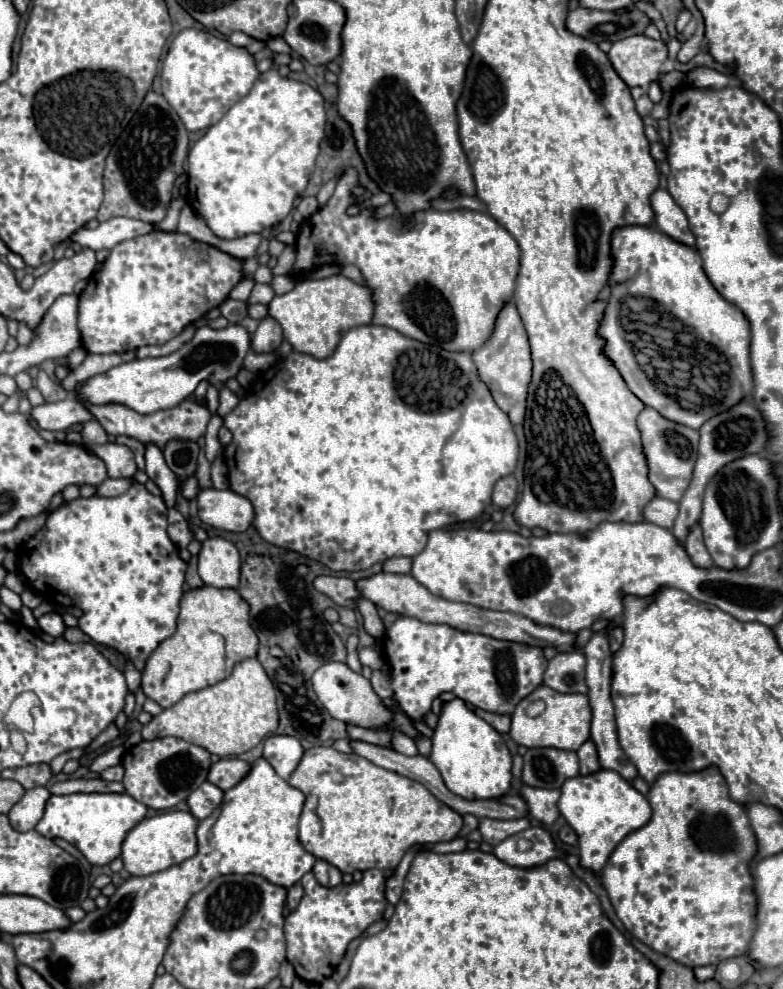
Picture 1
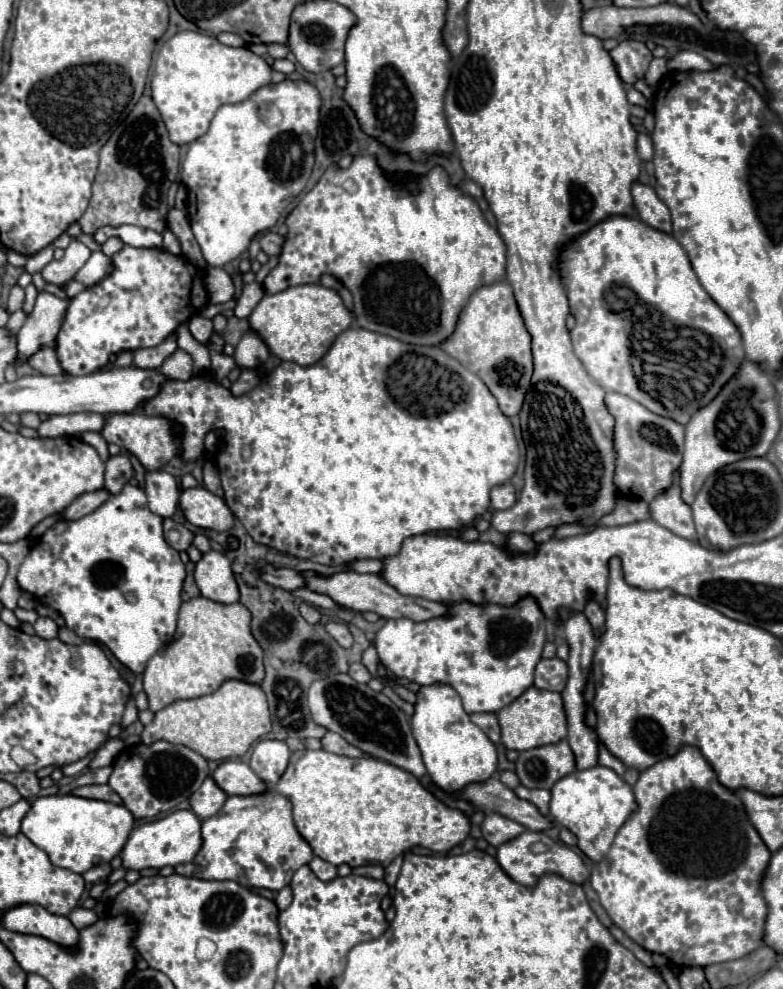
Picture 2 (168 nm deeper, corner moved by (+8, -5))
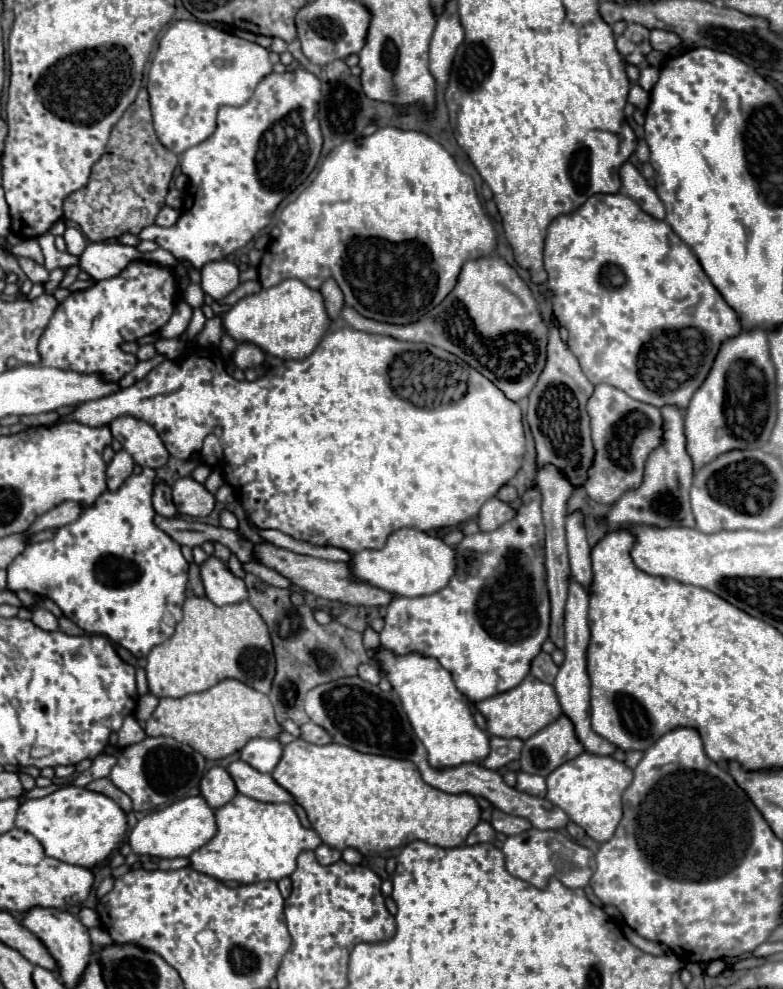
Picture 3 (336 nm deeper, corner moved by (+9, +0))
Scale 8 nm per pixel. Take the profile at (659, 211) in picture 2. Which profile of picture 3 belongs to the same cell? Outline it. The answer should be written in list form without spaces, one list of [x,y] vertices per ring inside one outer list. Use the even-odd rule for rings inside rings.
[[[624,162],[620,166],[618,174],[622,180],[622,192],[626,192],[630,198],[634,198],[644,212],[648,212],[650,216],[654,216],[658,220],[664,220],[664,204],[660,202],[654,188],[650,188],[648,182],[644,180],[644,176],[636,170],[636,166],[632,162]]]

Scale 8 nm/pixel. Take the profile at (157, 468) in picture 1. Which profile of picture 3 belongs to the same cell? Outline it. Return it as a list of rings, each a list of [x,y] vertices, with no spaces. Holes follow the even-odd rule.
[[[158,482],[154,486],[154,510],[166,518],[174,518],[178,512],[174,508],[174,502],[170,502],[170,486],[164,482]]]

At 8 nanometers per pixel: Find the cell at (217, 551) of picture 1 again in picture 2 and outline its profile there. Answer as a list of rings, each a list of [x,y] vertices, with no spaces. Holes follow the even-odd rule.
[[[209,551],[195,565],[195,583],[203,597],[217,603],[235,603],[239,589],[231,571],[231,563],[221,551]]]

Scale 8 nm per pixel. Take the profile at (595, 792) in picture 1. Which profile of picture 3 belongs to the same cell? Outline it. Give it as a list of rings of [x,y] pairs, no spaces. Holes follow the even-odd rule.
[[[582,752],[548,774],[546,798],[560,806],[572,822],[582,826],[590,838],[606,842],[614,836],[614,830],[622,818],[622,792],[630,786],[630,782],[632,770],[624,762],[618,762],[612,756]]]

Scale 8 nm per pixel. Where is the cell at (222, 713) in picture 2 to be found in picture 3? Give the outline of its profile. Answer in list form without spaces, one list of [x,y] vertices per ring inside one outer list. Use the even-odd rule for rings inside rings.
[[[222,680],[216,686],[184,698],[162,698],[146,720],[148,736],[170,736],[190,744],[206,760],[220,760],[244,748],[252,738],[278,738],[282,726],[274,718],[270,698],[240,680]]]

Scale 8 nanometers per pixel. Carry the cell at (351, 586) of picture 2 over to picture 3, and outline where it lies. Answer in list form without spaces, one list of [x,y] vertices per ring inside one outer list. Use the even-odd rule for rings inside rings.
[[[270,542],[254,544],[254,560],[276,570],[284,578],[288,578],[294,586],[298,586],[306,592],[312,592],[320,598],[326,598],[326,600],[338,600],[338,602],[352,604],[352,606],[388,606],[388,602],[394,598],[394,594],[390,594],[390,592],[384,592],[384,590],[374,588],[364,582],[354,582],[350,578],[350,568],[346,562],[332,562],[332,560],[322,560],[322,558],[314,558],[314,556],[302,556],[302,554],[278,548]]]

